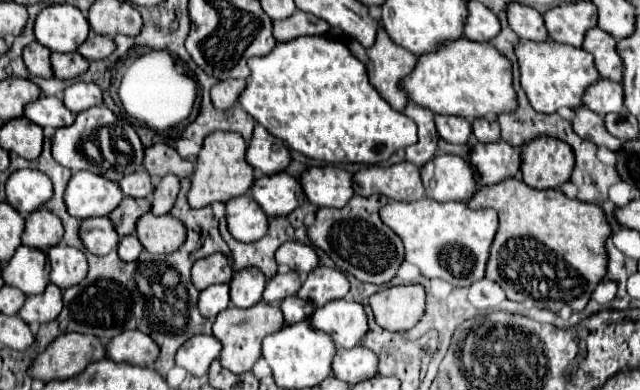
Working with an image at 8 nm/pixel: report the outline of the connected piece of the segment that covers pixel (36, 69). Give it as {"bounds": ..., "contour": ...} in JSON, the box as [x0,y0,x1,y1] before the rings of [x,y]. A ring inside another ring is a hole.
{"bounds":[22,42,52,78],"contour":[[[30,42],[24,52],[22,52],[24,64],[30,70],[30,74],[34,76],[42,76],[42,78],[52,78],[52,66],[50,66],[50,50],[46,46],[42,46],[40,42]]]}

